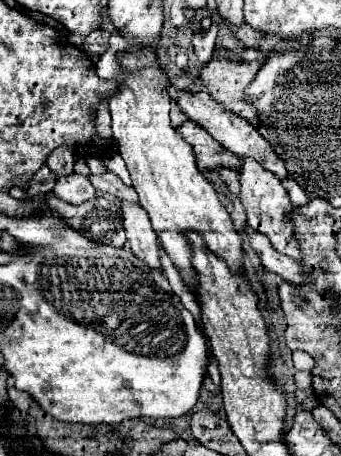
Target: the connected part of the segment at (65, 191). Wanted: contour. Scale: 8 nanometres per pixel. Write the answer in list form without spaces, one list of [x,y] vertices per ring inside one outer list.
[[[77,173],[57,179],[53,193],[71,205],[79,205],[79,203],[91,201],[97,197],[97,189],[89,183],[89,179],[83,175],[77,175]]]

